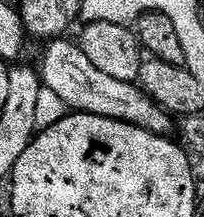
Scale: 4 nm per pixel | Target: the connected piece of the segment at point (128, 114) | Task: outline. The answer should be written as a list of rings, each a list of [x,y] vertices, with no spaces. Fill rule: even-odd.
[[[54,39],[47,44],[50,46],[42,53],[40,72],[43,86],[56,91],[70,111],[100,115],[104,119],[116,119],[161,137],[173,134],[173,129],[175,132],[175,118],[161,109],[135,82],[112,79],[112,75],[99,71],[88,60],[88,55],[84,55],[81,44],[74,42],[73,45],[66,40]]]

